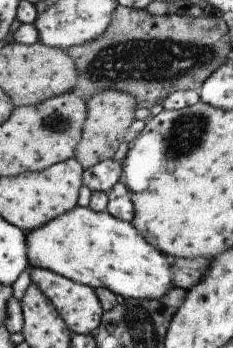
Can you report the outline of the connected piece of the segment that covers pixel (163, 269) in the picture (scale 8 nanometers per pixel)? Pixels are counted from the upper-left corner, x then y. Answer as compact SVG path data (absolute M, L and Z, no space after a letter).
M76 205L72 210L64 212L64 215L25 234L25 240L29 267L54 272L76 284L93 289L106 288L115 296L120 295L126 300L158 300L174 287L170 258L148 244L132 224L117 220L105 211L92 212L87 207Z

